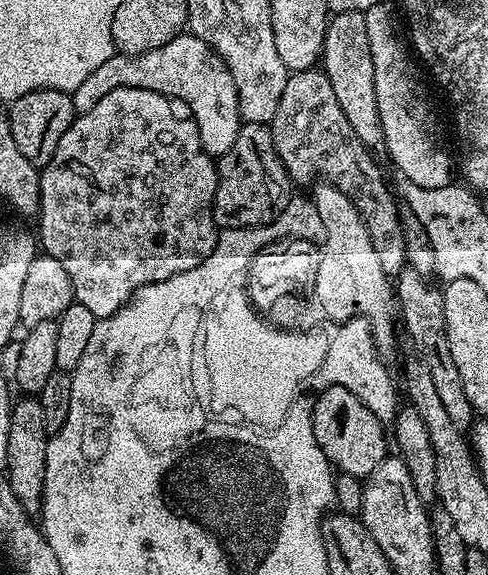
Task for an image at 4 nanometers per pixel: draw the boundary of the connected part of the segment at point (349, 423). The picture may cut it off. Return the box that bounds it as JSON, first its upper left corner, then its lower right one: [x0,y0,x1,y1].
[314,386,388,479]

